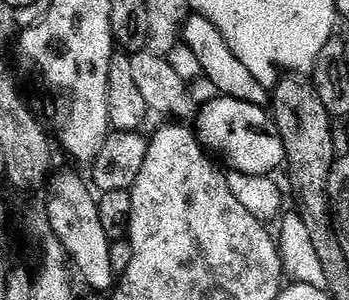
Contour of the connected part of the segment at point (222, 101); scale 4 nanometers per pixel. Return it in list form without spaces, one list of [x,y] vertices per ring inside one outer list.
[[[217,96],[219,98],[209,101],[196,113],[195,131],[198,140],[204,149],[214,153],[224,152],[229,158],[229,166],[241,173],[250,175],[268,175],[269,171],[284,163],[282,141],[276,136],[261,134],[237,122],[238,101],[230,96]]]

